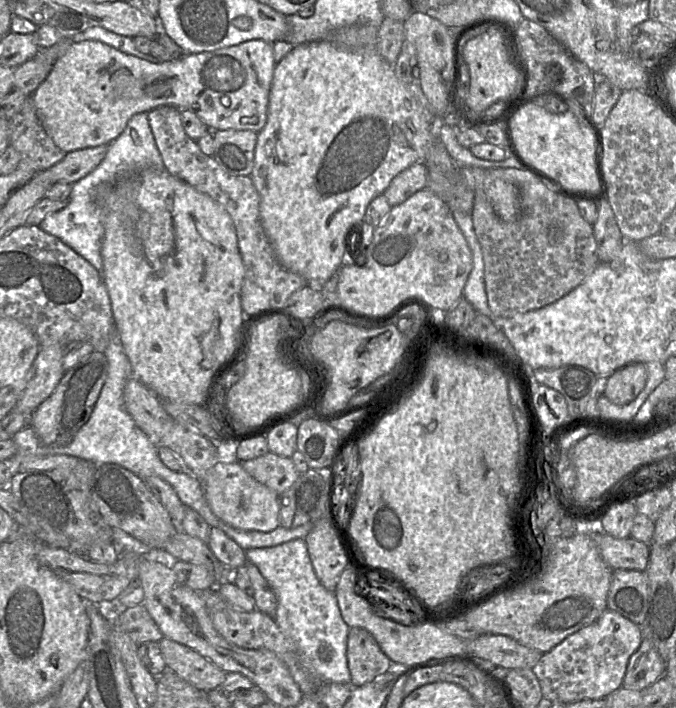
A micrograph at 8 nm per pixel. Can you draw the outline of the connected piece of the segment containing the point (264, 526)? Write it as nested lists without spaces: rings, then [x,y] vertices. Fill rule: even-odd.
[[[240,462],[216,463],[201,478],[206,501],[212,512],[227,525],[244,531],[271,532],[279,523],[278,494],[256,481]]]

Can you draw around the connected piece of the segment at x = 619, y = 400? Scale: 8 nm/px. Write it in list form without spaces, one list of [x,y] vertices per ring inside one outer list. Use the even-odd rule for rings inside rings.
[[[646,363],[632,365],[617,371],[607,379],[603,395],[618,406],[633,402],[646,386]]]

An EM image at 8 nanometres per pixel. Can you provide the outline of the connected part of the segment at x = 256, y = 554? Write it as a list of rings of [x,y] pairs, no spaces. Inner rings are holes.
[[[294,539],[272,547],[248,549],[245,551],[245,555],[247,562],[253,564],[259,570],[277,595],[278,605],[274,620],[281,631],[299,647],[326,682],[350,684],[351,675],[347,661],[347,642],[350,627],[341,616],[335,592],[327,590],[317,578],[305,539]],[[322,644],[328,644],[332,649],[332,656],[329,661],[321,660],[318,655],[319,647]]]

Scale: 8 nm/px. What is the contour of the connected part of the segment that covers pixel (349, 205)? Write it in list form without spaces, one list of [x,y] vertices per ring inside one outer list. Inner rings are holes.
[[[313,41],[294,45],[293,49],[274,68],[269,92],[267,121],[257,134],[254,166],[250,178],[260,195],[260,218],[264,232],[279,262],[288,270],[304,277],[309,284],[321,287],[342,266],[346,253],[346,239],[354,226],[364,218],[370,202],[383,194],[393,178],[415,163],[424,163],[429,147],[436,139],[426,111],[408,89],[399,81],[394,66],[386,62],[375,49],[352,51],[341,48],[331,41]]]

